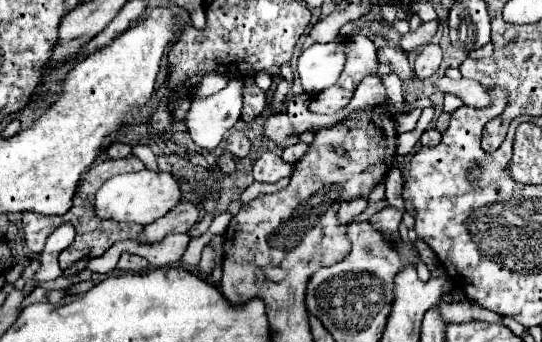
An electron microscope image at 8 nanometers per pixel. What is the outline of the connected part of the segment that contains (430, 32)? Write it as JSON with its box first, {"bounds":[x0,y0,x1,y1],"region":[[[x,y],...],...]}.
{"bounds":[400,22,438,52],"region":[[[424,22],[424,24],[420,24],[418,30],[410,30],[408,34],[404,34],[404,36],[400,38],[400,48],[402,48],[404,52],[412,52],[412,50],[416,50],[418,46],[428,44],[428,42],[432,40],[436,28],[438,28],[436,22]]]}

